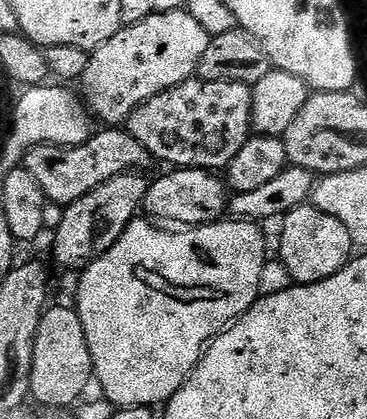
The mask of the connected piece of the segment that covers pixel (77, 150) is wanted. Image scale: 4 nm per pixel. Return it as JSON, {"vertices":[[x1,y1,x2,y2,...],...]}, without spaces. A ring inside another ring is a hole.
{"vertices":[[104,127,101,130,101,133,100,130,93,132,92,138,82,146,40,145,26,153,22,168,30,171,30,176,38,182,38,187,42,187,49,202,67,207,111,177,147,170,150,158,138,139,120,127]]}

